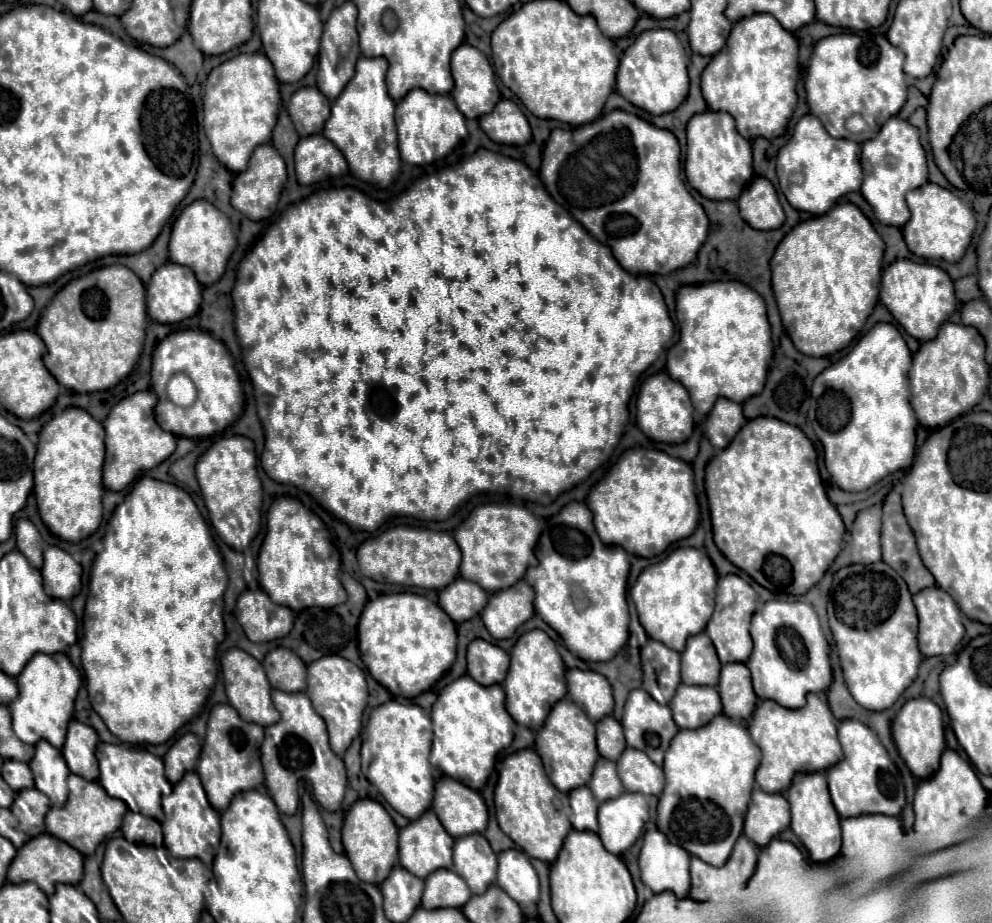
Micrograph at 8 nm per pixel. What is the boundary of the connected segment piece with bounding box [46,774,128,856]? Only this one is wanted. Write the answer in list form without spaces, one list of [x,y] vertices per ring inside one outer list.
[[[70,774],[67,783],[68,798],[66,804],[64,804],[64,808],[60,808],[56,812],[46,814],[46,832],[68,842],[72,848],[80,850],[80,854],[92,856],[96,852],[98,844],[108,834],[112,834],[114,830],[120,828],[124,812],[128,810],[128,806],[118,798],[110,798],[98,782],[88,782],[76,774]]]

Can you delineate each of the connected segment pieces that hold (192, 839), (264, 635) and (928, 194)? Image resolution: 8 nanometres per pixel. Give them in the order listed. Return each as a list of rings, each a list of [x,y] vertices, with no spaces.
[[[195,771],[186,773],[178,784],[172,785],[172,794],[162,800],[166,814],[166,820],[162,822],[164,848],[174,858],[198,858],[206,866],[212,867],[214,850],[220,842],[220,815],[208,802],[200,777]]]
[[[262,590],[242,592],[236,602],[238,622],[252,642],[270,642],[286,636],[294,624],[294,612],[274,604]]]
[[[932,182],[908,192],[906,202],[912,212],[908,224],[902,228],[908,250],[912,254],[916,254],[918,258],[958,262],[964,256],[964,252],[974,236],[974,230],[976,230],[976,216],[970,210],[970,206],[966,206],[950,190],[946,190],[938,184],[932,184]]]

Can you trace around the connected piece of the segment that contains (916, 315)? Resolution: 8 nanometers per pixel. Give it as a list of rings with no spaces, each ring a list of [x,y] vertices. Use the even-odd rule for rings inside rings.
[[[896,260],[882,272],[880,302],[890,310],[898,324],[920,342],[936,338],[940,324],[944,324],[956,310],[954,284],[950,276],[934,264],[912,260]]]

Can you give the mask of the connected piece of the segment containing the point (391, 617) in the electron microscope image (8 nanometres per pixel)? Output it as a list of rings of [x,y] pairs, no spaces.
[[[380,594],[369,600],[360,616],[358,642],[360,632],[362,662],[372,678],[394,696],[414,698],[430,690],[456,658],[456,624],[438,604],[418,594]]]

